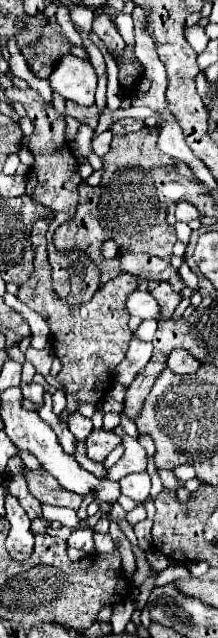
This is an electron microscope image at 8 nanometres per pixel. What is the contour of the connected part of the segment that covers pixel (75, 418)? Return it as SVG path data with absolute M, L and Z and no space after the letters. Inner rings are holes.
M75 411L75 413L71 413L67 417L67 425L69 425L69 431L75 435L77 441L85 441L87 435L91 433L91 429L93 429L91 419L89 417L83 417L79 411Z

